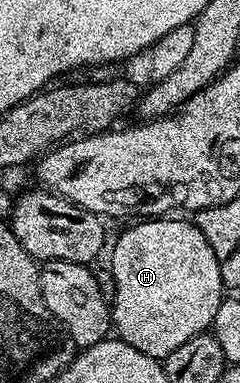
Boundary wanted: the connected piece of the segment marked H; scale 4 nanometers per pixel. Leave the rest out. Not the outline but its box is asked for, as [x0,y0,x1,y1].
[111,219,223,359]

